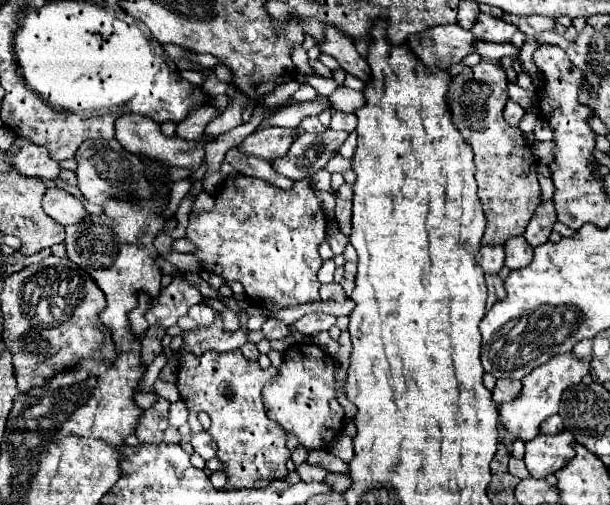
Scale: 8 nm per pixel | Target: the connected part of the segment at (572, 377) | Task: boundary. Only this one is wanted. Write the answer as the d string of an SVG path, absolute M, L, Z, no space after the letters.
M568 351L568 353L562 353L562 355L554 355L546 365L536 367L536 371L532 371L530 375L526 375L522 379L524 389L522 389L520 397L510 401L510 403L498 405L500 423L510 431L512 437L522 437L524 441L534 439L538 435L540 423L544 419L548 419L550 415L558 413L558 405L560 405L564 389L568 389L576 381L582 381L584 375L588 375L590 361L592 361L590 355L588 357L576 357L572 351Z

